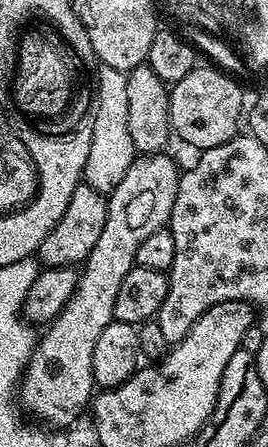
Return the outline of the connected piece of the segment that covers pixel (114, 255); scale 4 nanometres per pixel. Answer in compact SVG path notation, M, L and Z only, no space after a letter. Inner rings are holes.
M167 152L150 153L147 155L137 156L136 160L130 163L130 171L126 171L126 179L122 179L122 183L118 183L118 187L114 187L112 193L107 194L108 214L106 215L106 227L102 227L102 235L98 235L98 243L94 243L94 247L90 251L90 255L82 262L82 272L80 273L80 282L76 285L74 295L70 295L70 303L66 303L66 307L58 314L53 321L43 330L42 336L36 344L36 350L32 353L32 358L28 361L28 368L24 370L23 377L20 378L18 386L18 397L22 402L25 410L33 409L36 412L35 420L43 423L48 427L64 427L60 425L68 425L80 412L89 408L90 402L94 396L94 382L92 380L92 364L94 363L94 346L98 343L98 335L102 335L103 329L114 320L114 301L118 299L118 290L122 288L122 279L126 279L126 275L136 265L136 256L138 255L139 245L147 239L149 235L154 235L154 231L165 228L172 220L172 212L174 211L174 195L178 195L178 183L180 182L181 166L176 166L176 161L172 157L167 157Z

